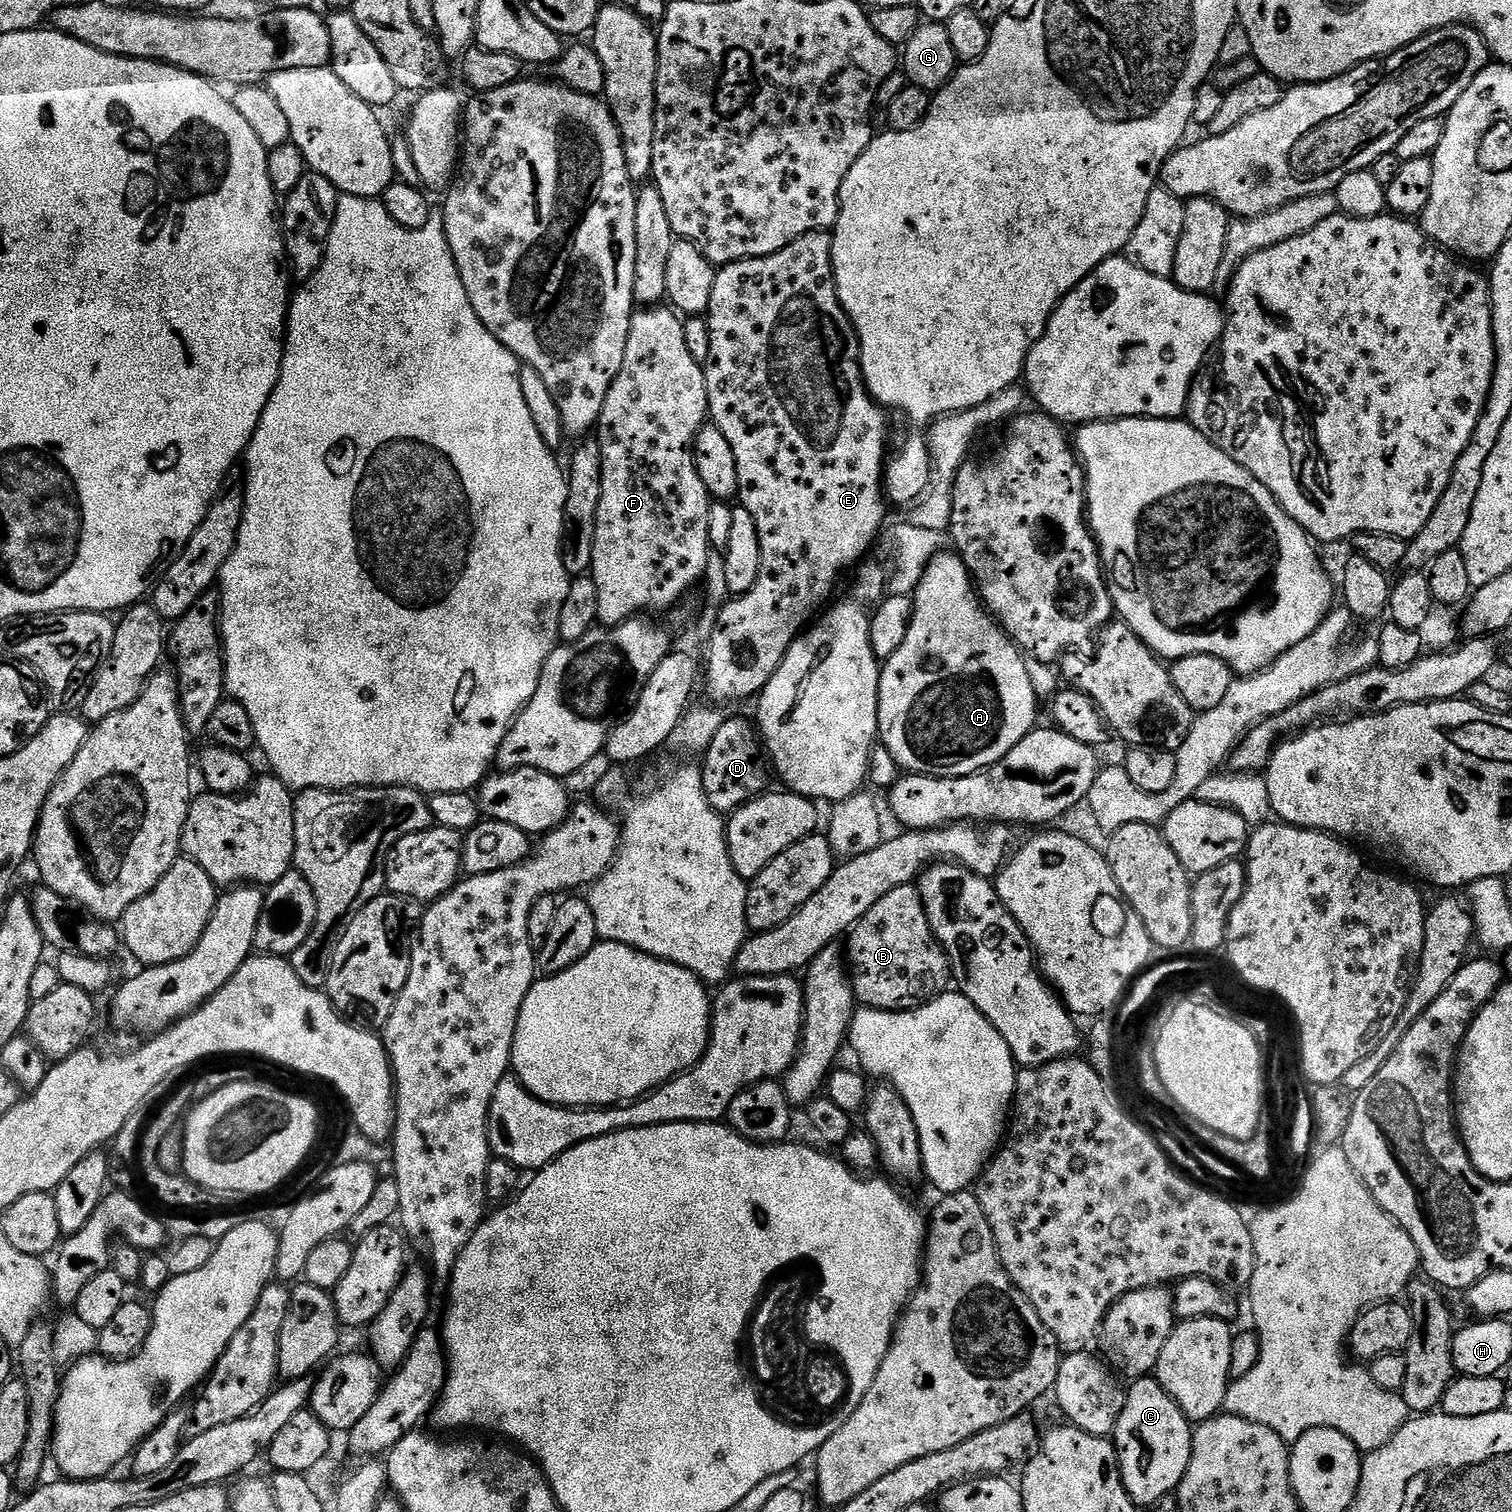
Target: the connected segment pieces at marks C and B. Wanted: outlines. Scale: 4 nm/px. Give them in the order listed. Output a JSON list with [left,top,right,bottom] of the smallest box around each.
[[1114,1379,1193,1510],[846,883,949,1012]]

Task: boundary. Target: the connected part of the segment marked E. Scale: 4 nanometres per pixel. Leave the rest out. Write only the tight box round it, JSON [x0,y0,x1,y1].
[702,230,889,706]

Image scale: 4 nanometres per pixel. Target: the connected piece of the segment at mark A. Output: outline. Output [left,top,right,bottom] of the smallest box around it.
[878,550,1038,776]

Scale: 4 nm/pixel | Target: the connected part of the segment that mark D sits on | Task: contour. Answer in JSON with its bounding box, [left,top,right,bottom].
[700,715,770,813]

